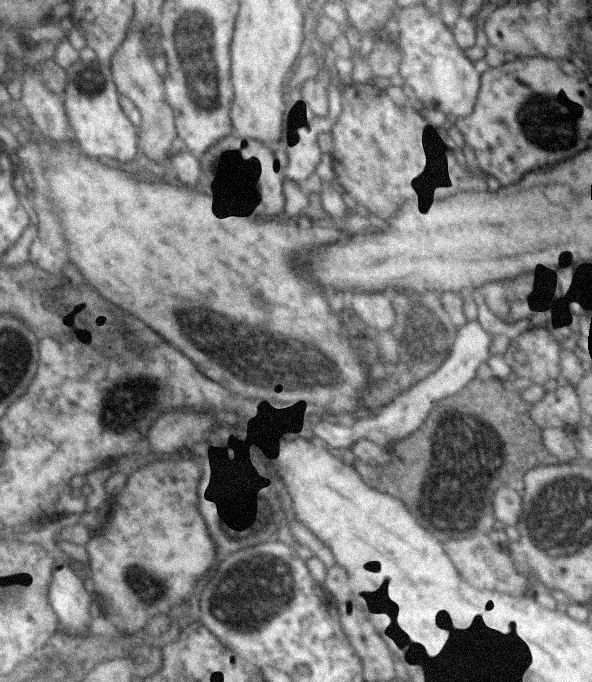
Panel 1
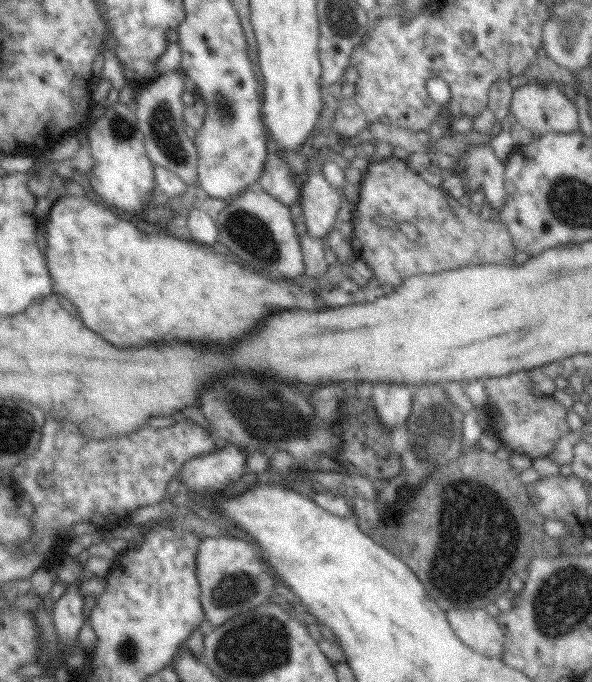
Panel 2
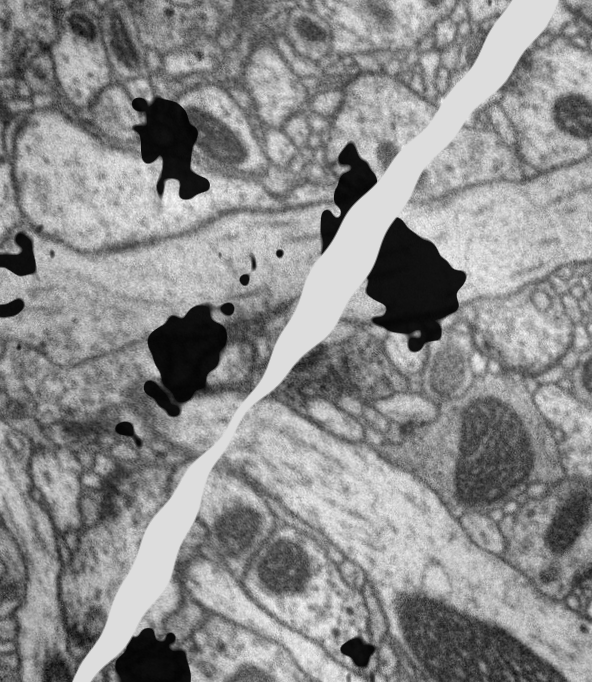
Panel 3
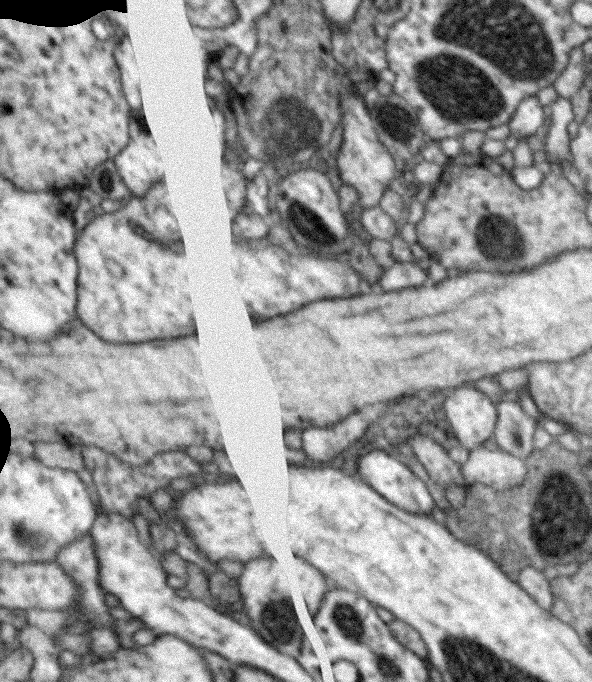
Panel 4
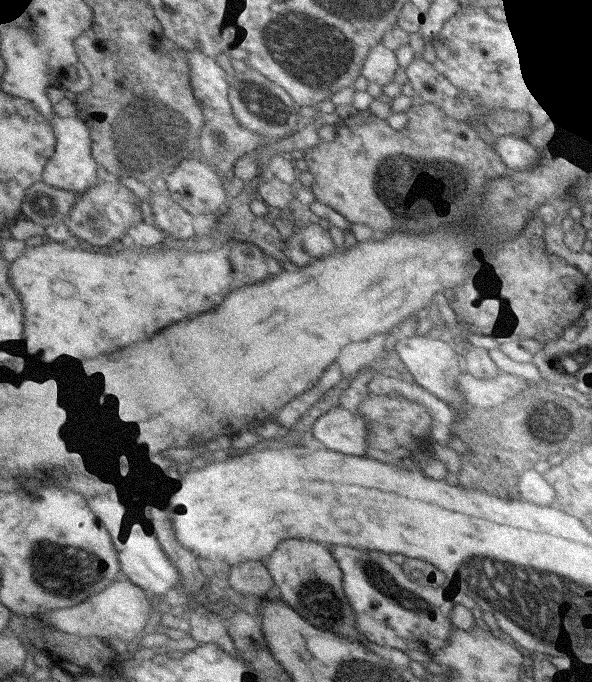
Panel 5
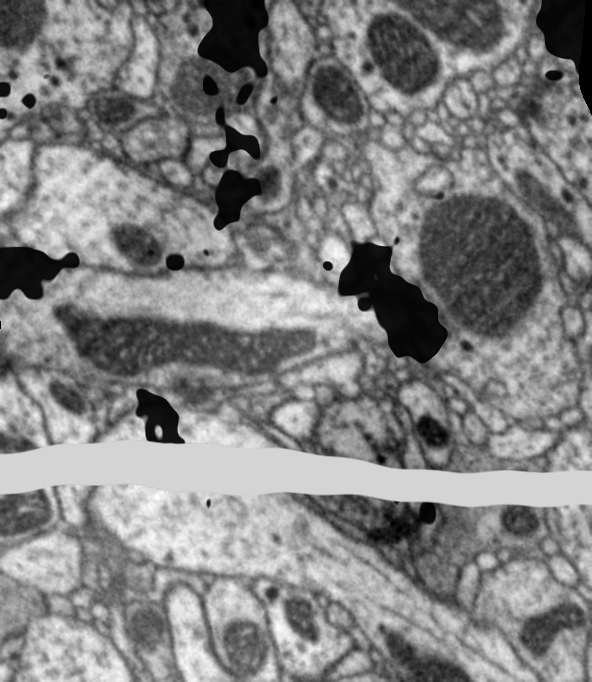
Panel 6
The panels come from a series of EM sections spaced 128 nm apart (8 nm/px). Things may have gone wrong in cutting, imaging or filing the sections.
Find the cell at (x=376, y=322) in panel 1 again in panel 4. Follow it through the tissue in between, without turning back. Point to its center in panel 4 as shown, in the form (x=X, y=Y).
(x=472, y=416)

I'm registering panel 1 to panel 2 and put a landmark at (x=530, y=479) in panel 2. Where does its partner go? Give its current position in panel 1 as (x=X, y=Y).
(x=518, y=401)

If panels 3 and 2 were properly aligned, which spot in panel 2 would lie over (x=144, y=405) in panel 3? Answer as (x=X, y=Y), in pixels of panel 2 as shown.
(x=155, y=491)

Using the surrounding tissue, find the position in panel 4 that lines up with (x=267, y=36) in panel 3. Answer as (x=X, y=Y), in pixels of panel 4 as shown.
(x=365, y=121)

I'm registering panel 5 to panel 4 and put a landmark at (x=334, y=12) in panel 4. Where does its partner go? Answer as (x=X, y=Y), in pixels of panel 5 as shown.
(x=170, y=5)

